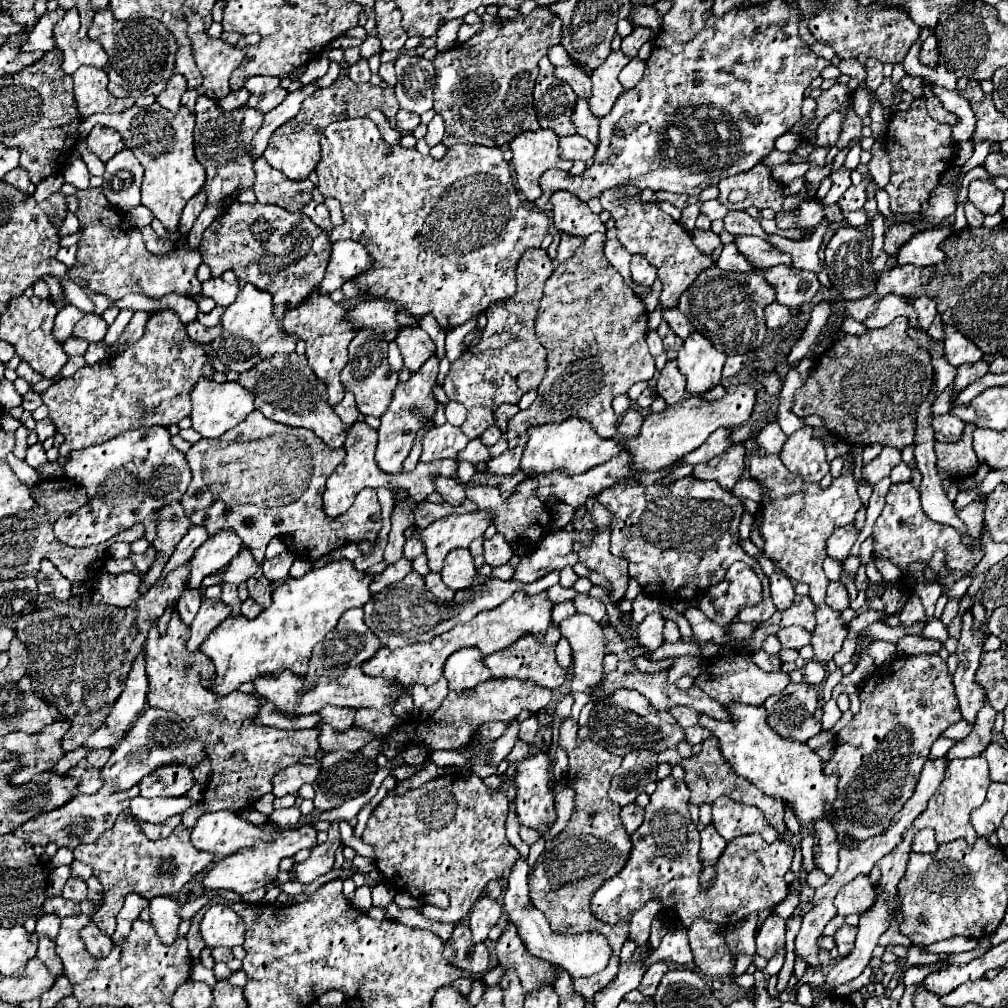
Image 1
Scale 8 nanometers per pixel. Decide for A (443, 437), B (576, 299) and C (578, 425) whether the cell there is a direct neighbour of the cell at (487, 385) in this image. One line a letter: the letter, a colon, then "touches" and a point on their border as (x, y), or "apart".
A: touches (464, 433)
B: touches (534, 328)
C: apart

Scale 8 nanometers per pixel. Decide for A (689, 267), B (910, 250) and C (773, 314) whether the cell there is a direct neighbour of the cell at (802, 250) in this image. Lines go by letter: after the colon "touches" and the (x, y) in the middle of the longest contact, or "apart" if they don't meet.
A: apart
B: apart
C: apart

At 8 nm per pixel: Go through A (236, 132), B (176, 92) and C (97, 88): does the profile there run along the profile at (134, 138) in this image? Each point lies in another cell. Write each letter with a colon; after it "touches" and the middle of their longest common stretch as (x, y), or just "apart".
A: touches (195, 153)
B: touches (168, 109)
C: touches (109, 113)

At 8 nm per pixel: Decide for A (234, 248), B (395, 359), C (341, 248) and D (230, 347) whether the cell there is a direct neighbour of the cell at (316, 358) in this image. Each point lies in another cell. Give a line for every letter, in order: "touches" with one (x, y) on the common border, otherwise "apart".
A: touches (298, 305)
B: apart
C: touches (321, 291)
D: touches (288, 333)

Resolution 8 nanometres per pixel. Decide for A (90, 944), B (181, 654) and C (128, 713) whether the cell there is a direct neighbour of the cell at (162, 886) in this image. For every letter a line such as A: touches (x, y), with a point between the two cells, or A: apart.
A: touches (100, 929)
B: touches (186, 825)
C: apart

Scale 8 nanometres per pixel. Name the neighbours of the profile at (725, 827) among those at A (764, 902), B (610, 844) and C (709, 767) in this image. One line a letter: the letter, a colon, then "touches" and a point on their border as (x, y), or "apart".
A: touches (754, 834)
B: apart
C: touches (749, 805)

